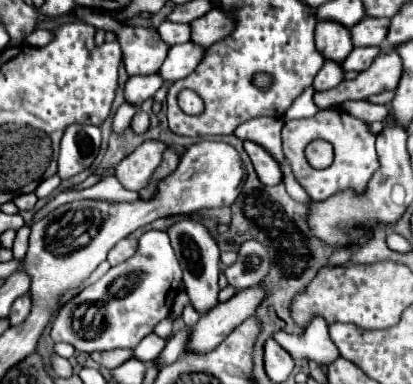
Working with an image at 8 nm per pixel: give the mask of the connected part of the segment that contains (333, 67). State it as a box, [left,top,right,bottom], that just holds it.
[312,60,344,92]

